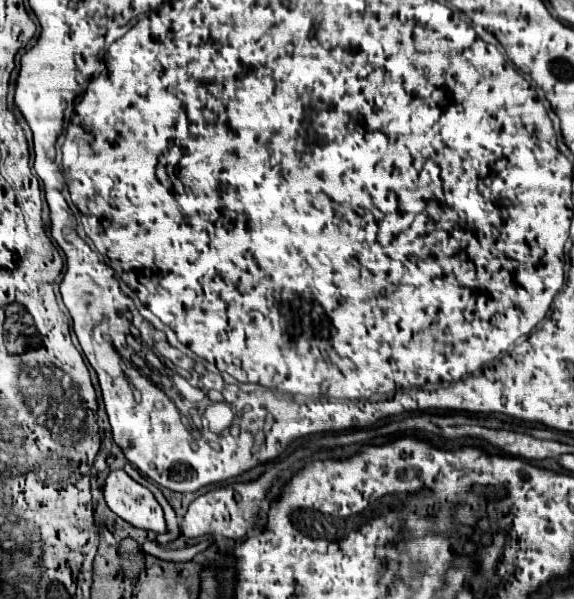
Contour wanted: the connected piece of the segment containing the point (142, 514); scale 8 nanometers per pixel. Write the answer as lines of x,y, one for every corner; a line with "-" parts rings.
116,470
106,478
104,498
110,510
132,526
152,530
156,534
168,532
164,512
154,494
132,480
124,470

